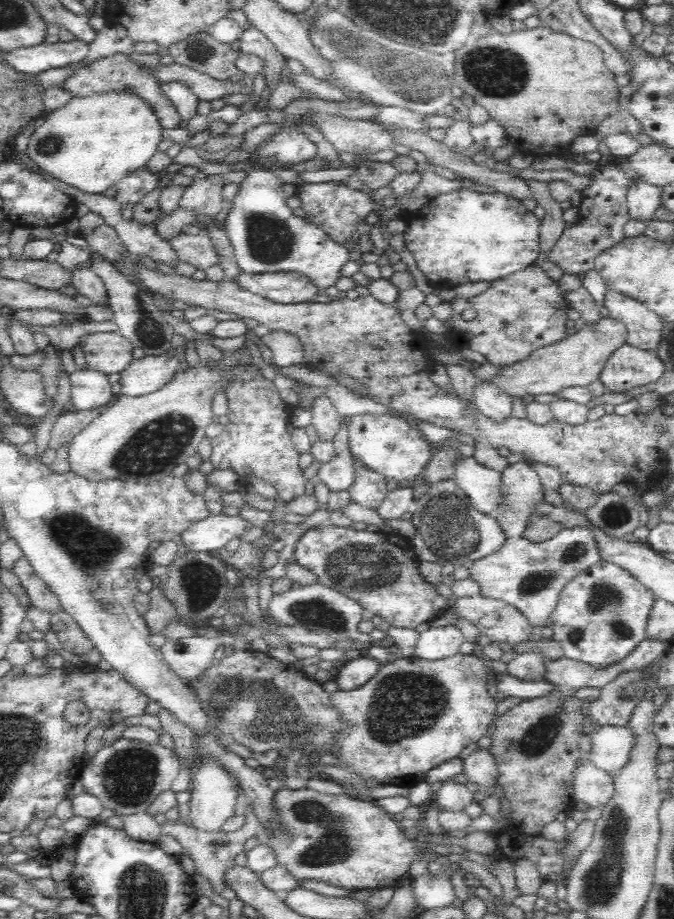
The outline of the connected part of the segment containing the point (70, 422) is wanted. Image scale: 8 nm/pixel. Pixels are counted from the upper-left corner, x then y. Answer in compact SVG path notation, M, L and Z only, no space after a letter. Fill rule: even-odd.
M113 395L108 404L92 410L70 410L61 414L53 424L50 440L47 443L48 449L55 452L61 444L71 442L79 432L82 432L82 429L86 428L100 413L103 413L119 396Z

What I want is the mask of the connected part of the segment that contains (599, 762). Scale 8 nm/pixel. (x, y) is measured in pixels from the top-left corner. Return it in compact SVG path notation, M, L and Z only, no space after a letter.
M602 726L591 734L591 746L587 756L594 766L611 777L630 760L634 746L634 733L627 726Z

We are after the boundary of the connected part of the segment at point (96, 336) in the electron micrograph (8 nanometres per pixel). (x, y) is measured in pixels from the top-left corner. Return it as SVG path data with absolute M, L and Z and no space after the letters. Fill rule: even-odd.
M120 331L84 334L78 345L84 349L87 365L104 374L121 374L134 358L132 342Z

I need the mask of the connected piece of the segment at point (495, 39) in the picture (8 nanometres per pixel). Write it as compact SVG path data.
M545 25L538 26L534 29L524 29L521 31L511 31L510 33L500 33L491 29L488 34L480 37L478 40L471 40L462 48L458 48L454 53L455 55L455 84L462 88L464 93L474 97L475 104L484 106L490 114L491 120L496 120L508 137L508 143L516 146L520 152L529 152L536 157L546 157L557 155L561 150L570 148L570 144L574 142L578 136L591 135L595 132L596 128L608 116L614 115L621 109L620 98L622 95L619 92L619 87L614 81L616 75L610 72L610 69L604 62L604 55L598 48L598 45L591 42L580 40L578 37L570 36L564 32L546 28Z

